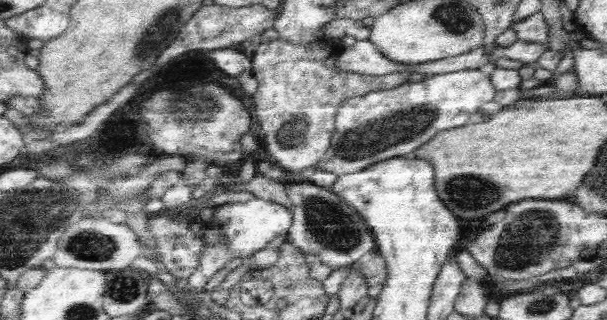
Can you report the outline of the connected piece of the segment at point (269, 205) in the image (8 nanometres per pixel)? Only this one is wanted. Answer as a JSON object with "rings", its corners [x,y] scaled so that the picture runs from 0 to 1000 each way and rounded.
{"rings":[[[418,616],[407,631],[372,634],[362,641],[353,666],[351,684],[339,700],[339,709],[356,713],[369,731],[372,756],[367,766],[343,763],[338,756],[338,772],[328,800],[326,838],[308,869],[311,881],[310,903],[316,928],[323,931],[323,919],[336,906],[336,891],[359,844],[367,838],[374,819],[377,822],[386,806],[409,806],[420,788],[440,775],[442,756],[448,756],[455,738],[473,731],[479,700],[483,697],[483,659],[463,638],[445,631]]]}

